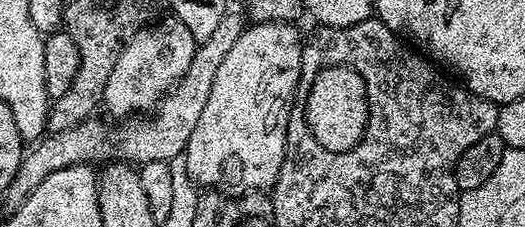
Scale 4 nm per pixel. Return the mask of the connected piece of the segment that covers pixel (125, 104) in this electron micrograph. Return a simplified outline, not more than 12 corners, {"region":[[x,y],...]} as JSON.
{"region":[[180,19],[130,39],[102,106],[150,112],[189,69],[197,46]]}

